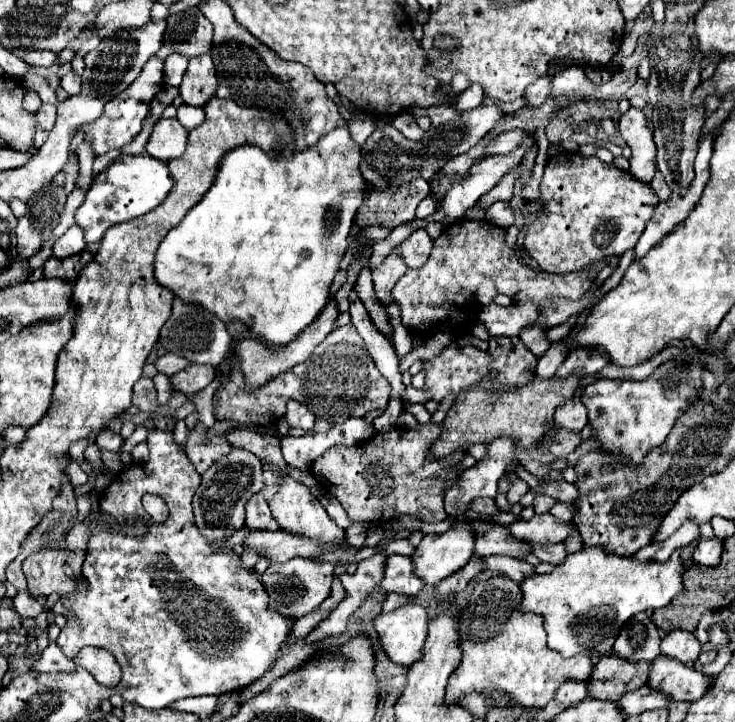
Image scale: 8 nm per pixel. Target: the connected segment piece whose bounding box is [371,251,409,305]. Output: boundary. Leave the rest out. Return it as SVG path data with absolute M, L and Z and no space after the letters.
M391 251L383 263L379 263L375 269L371 269L371 275L373 275L373 283L375 283L375 291L377 291L377 297L381 299L383 305L389 303L389 295L391 295L391 289L395 287L397 279L407 271L409 267L405 265L403 257L399 257L397 251Z

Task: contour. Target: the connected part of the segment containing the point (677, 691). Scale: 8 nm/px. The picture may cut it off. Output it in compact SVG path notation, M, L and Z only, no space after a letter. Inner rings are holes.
M661 655L651 661L651 671L647 677L647 687L663 691L671 701L693 703L705 693L707 677L693 667L687 667L675 659Z

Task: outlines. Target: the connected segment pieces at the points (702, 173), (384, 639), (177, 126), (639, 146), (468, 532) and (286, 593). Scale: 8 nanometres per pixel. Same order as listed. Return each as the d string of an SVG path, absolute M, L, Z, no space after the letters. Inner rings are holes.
M717 131L703 135L701 141L699 141L699 153L697 153L697 159L695 159L695 179L691 181L691 185L683 191L673 191L669 201L661 201L655 207L653 219L649 221L639 243L635 245L635 259L647 255L647 251L653 245L657 245L659 239L663 239L677 223L681 223L689 215L689 211L697 205L697 201L701 199L703 187L709 179L709 159L711 159L711 153L713 153L715 135L717 135Z
M403 605L373 619L379 643L389 661L411 667L423 651L427 639L427 611L421 605Z
M159 119L147 141L147 153L163 163L181 157L187 145L187 129L177 119Z
M629 109L623 113L617 121L621 137L627 141L631 149L631 159L629 173L647 183L655 175L655 141L653 141L653 131L649 129L647 117L639 109Z
M457 523L447 533L425 535L411 555L415 575L427 585L437 585L473 557L475 533L469 523Z
M295 557L287 563L275 563L269 565L267 571L261 577L263 587L269 595L269 607L273 611L279 611L283 617L303 617L309 611L313 611L317 605L321 605L329 593L331 593L331 583L333 583L333 565L331 563L313 563L311 559Z

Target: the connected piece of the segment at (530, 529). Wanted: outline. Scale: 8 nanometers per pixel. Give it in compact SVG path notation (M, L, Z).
M551 513L547 515L535 515L533 519L517 519L513 525L507 527L507 531L525 543L535 545L551 545L551 543L561 543L565 537L571 533L569 523L557 521Z

